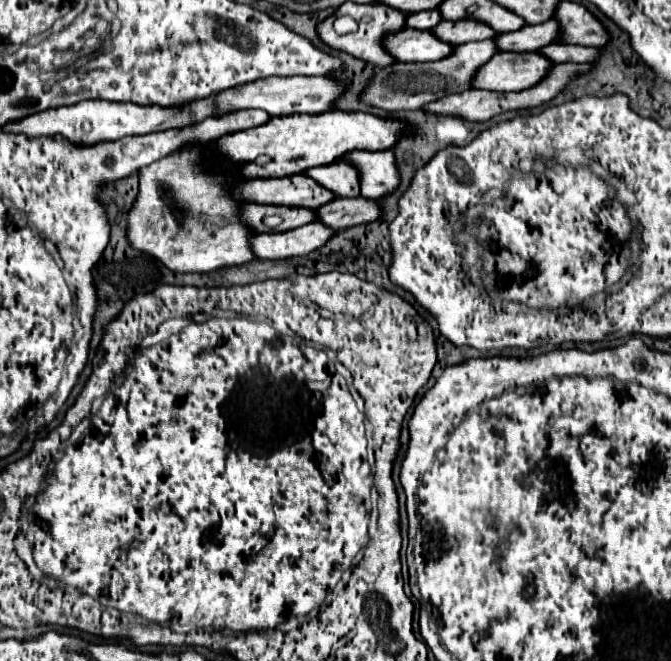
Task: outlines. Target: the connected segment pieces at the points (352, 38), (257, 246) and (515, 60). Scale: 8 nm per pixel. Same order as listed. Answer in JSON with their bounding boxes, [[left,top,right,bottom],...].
[[317,2,405,68],[253,222,339,260],[473,52,553,92]]

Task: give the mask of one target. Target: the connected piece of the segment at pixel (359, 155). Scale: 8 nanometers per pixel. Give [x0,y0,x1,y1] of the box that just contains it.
[343,150,401,200]

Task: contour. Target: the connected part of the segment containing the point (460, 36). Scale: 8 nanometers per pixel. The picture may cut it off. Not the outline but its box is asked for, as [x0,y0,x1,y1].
[433,20,497,46]

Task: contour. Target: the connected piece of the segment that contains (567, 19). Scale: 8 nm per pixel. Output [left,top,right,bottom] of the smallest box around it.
[555,2,611,48]

